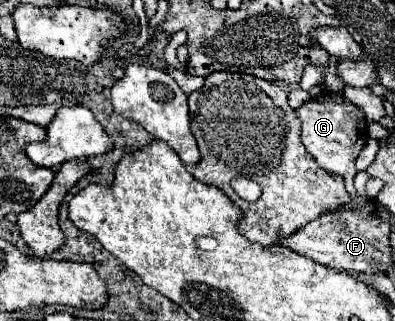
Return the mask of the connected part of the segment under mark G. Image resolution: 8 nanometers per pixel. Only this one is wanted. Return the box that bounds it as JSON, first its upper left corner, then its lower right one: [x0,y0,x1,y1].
[295,91,367,209]

